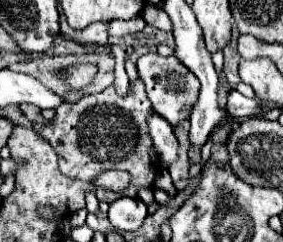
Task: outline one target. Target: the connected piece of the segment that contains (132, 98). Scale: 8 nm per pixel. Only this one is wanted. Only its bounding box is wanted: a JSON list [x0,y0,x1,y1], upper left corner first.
[33,79,159,197]

